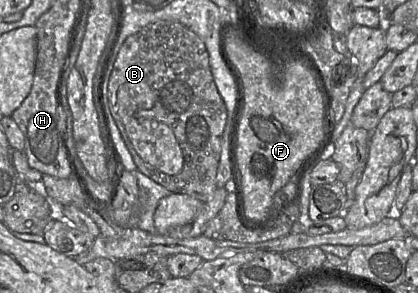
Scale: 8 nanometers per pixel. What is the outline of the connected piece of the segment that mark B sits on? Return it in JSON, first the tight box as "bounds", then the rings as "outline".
{"bounds":[108,20,227,203],"outline":[[[160,20],[146,25],[135,34],[127,37],[118,51],[109,77],[108,99],[111,105],[111,112],[117,120],[120,133],[133,157],[137,169],[141,173],[172,193],[186,194],[204,203],[211,199],[218,188],[216,175],[221,155],[223,134],[227,124],[227,109],[214,82],[210,69],[209,54],[205,44],[196,33],[179,22]]]}

